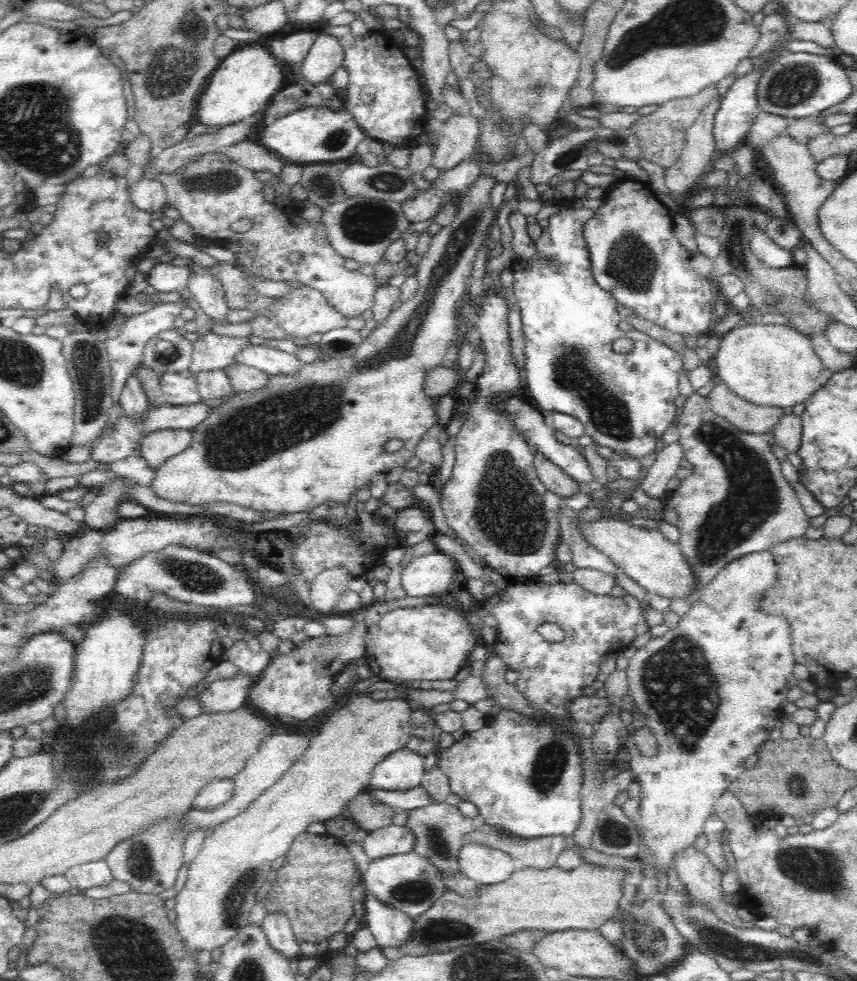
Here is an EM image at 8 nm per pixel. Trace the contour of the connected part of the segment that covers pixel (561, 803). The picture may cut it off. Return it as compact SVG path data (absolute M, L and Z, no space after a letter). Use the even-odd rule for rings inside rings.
M536 580L508 584L499 590L498 596L496 603L488 603L488 597L481 606L494 605L489 612L498 621L494 649L506 665L506 670L518 672L516 688L534 707L534 712L526 716L517 710L501 708L488 716L487 723L480 730L458 735L452 746L437 750L437 767L446 775L450 792L463 800L468 799L479 810L478 820L497 824L499 828L523 838L566 836L581 823L580 796L586 762L586 752L581 748L588 739L573 734L571 726L576 720L571 716L569 704L575 698L584 696L584 688L596 682L601 662L608 653L628 648L638 636L650 632L651 627L646 621L646 608L650 608L650 603L643 604L633 594L625 593L620 597L592 594L563 582L540 584ZM542 624L556 624L564 631L564 638L560 642L544 640L537 631Z

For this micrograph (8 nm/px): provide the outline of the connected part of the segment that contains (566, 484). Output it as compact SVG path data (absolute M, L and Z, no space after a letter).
M535 450L532 451L535 453L533 458L535 474L549 492L556 494L556 496L561 498L562 502L579 494L580 487L578 482L574 481L570 476L562 472L560 468L552 464L550 459L546 459L544 455L535 452Z

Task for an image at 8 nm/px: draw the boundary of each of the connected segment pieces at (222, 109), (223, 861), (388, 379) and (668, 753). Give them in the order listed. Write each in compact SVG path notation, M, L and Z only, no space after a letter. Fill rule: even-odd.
M276 44L272 46L248 46L229 54L210 78L204 92L197 99L197 123L211 124L219 129L226 124L240 122L256 112L264 113L273 96L284 84L282 61Z
M368 694L354 697L330 714L318 734L309 738L308 748L280 776L274 786L267 788L246 810L238 813L238 816L211 831L187 870L183 889L175 896L177 917L174 925L189 952L211 952L221 948L248 926L249 914L256 904L257 893L267 883L266 876L272 870L272 861L284 856L294 839L306 832L312 822L327 824L340 815L356 795L368 791L374 768L392 752L406 748L413 737L410 720L413 711L407 699L375 700Z
M480 170L480 174L476 176L476 180L472 182L472 186L460 196L458 200L458 212L454 220L433 236L430 246L426 251L426 256L420 259L420 270L415 276L418 280L418 289L415 295L402 306L393 310L382 324L372 324L373 330L371 334L365 338L358 347L354 356L349 359L330 359L319 358L312 364L305 364L297 373L292 376L273 376L270 377L269 383L256 392L241 392L231 395L230 400L214 408L211 415L202 424L195 426L191 431L193 434L190 446L179 452L176 456L172 456L162 462L158 468L154 469L154 478L148 484L152 488L157 498L168 500L173 504L188 504L189 506L198 506L206 508L209 506L218 506L218 504L232 504L240 508L253 509L262 512L275 512L282 515L294 514L297 512L309 513L316 506L324 504L324 502L335 502L343 506L348 506L351 495L363 486L370 487L374 478L378 474L387 474L397 466L405 466L405 464L414 457L414 450L420 442L420 438L424 436L426 430L430 430L437 424L436 405L437 401L430 401L424 394L424 376L428 369L438 366L442 362L442 357L448 350L448 344L452 340L456 340L458 334L462 332L462 321L456 318L454 310L459 306L460 300L466 299L472 274L472 266L478 251L489 243L491 228L497 222L497 211L491 206L491 192L498 181L490 174ZM389 440L402 440L404 446L398 451L389 452L384 449L384 444Z
M770 550L754 552L750 555L742 556L732 562L728 562L724 568L718 571L718 574L701 587L701 591L697 596L697 599L691 604L689 612L681 618L680 624L676 628L670 629L662 637L651 638L649 642L637 650L635 655L629 660L627 667L627 681L628 681L628 694L634 699L635 705L639 709L639 712L643 714L645 725L651 728L653 735L657 738L657 754L652 757L646 757L640 755L637 751L633 751L631 758L630 771L632 780L639 785L640 800L638 806L638 813L640 818L642 845L648 850L646 858L640 859L640 874L633 879L636 882L636 894L632 898L632 904L630 908L626 910L618 910L606 924L602 924L598 928L598 933L613 946L613 948L622 953L624 956L623 938L624 927L628 924L627 918L629 917L629 910L640 903L646 901L661 900L661 893L658 891L658 878L662 872L667 872L670 869L674 869L675 858L687 848L692 847L692 844L696 842L696 837L702 833L704 823L709 816L713 815L714 806L717 800L727 791L729 784L734 782L741 772L746 768L745 762L748 756L754 754L756 750L760 749L763 743L767 740L768 734L774 730L774 724L776 720L781 718L781 714L784 712L783 705L785 704L786 694L790 692L792 686L796 686L795 673L793 672L796 664L794 662L794 653L792 653L792 645L790 644L790 631L788 631L789 625L784 618L777 618L776 616L769 616L763 614L757 610L756 600L758 596L772 586L772 582L776 580L776 563Z

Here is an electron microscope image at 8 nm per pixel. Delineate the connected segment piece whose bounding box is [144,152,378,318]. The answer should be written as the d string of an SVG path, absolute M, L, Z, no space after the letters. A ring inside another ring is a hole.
M215 152L198 157L193 163L188 163L169 175L160 173L154 176L148 170L149 162L145 166L144 177L156 178L164 185L168 206L178 210L179 218L187 222L197 236L216 240L226 250L232 250L236 254L239 267L217 261L213 267L208 268L226 290L229 308L244 308L248 288L251 288L244 276L256 274L268 280L282 280L316 288L346 318L369 316L374 306L377 280L359 270L346 269L342 256L328 242L322 222L313 227L304 219L302 211L289 206L283 211L278 210L276 205L266 201L262 191L264 184L256 179L253 170ZM242 218L250 220L252 227L242 233L232 231L232 223ZM290 252L302 254L299 264L292 265L288 261Z

